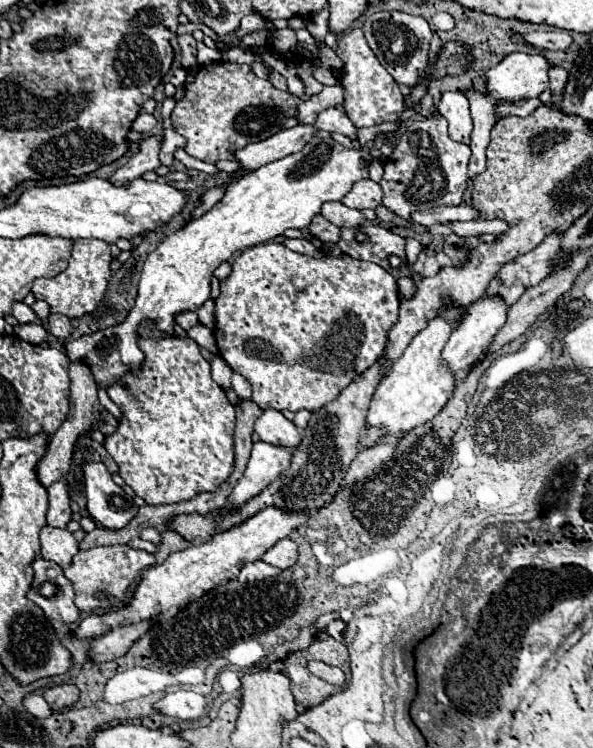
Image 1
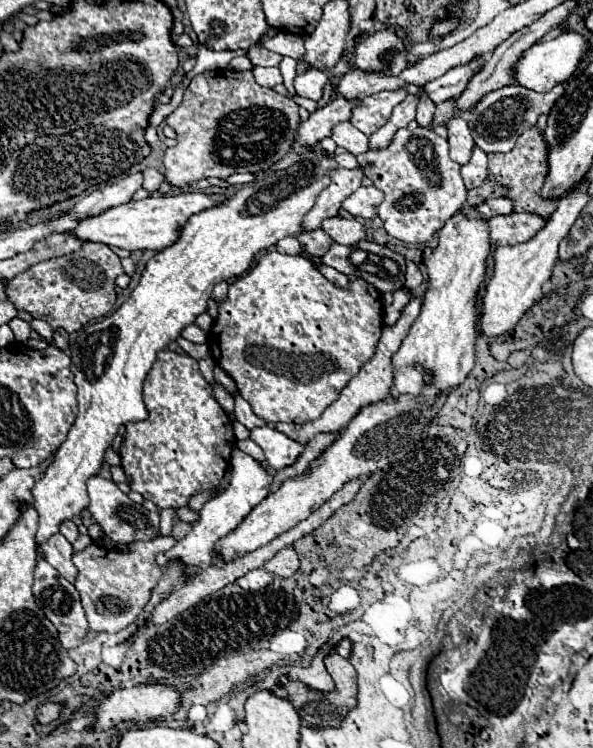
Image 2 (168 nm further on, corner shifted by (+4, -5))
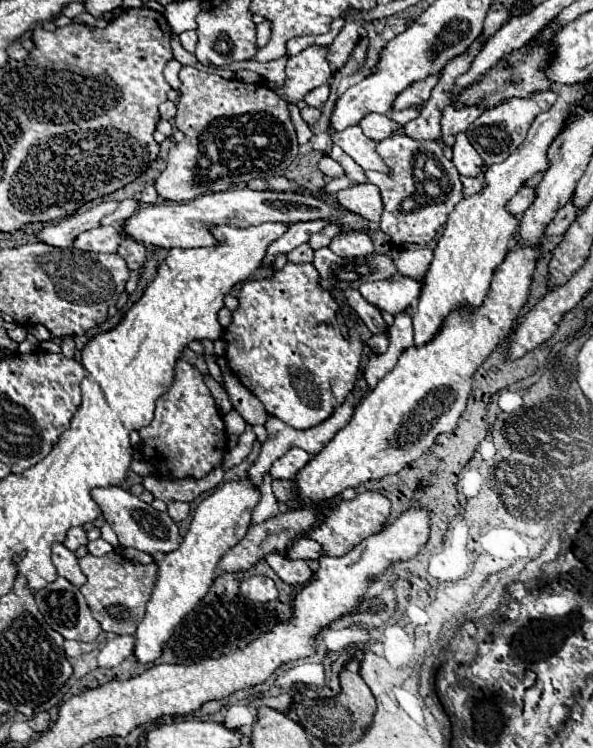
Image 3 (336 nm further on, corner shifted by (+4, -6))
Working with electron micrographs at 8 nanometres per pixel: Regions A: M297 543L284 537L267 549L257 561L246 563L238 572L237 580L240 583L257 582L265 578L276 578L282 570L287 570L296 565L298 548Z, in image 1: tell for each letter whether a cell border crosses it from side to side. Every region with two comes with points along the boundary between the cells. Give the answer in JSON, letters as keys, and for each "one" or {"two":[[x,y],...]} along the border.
{"A":{"two":[[259,558],[275,566],[280,571]]}}

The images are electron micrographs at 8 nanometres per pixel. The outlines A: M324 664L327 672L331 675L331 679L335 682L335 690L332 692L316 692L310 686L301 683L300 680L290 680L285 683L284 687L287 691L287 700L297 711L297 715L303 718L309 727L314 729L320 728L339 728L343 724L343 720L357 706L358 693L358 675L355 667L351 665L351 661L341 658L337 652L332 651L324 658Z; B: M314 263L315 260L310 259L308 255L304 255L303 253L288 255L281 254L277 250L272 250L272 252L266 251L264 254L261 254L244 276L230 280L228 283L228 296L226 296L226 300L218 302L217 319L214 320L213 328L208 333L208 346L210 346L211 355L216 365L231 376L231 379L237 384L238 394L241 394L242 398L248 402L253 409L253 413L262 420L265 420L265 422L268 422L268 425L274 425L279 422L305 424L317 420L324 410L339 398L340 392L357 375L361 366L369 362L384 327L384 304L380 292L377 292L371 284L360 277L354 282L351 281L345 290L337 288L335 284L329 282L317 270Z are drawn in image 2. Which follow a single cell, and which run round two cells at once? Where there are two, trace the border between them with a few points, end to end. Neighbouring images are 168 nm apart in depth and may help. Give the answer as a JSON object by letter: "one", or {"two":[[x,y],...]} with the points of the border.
{"A":"one","B":"one"}

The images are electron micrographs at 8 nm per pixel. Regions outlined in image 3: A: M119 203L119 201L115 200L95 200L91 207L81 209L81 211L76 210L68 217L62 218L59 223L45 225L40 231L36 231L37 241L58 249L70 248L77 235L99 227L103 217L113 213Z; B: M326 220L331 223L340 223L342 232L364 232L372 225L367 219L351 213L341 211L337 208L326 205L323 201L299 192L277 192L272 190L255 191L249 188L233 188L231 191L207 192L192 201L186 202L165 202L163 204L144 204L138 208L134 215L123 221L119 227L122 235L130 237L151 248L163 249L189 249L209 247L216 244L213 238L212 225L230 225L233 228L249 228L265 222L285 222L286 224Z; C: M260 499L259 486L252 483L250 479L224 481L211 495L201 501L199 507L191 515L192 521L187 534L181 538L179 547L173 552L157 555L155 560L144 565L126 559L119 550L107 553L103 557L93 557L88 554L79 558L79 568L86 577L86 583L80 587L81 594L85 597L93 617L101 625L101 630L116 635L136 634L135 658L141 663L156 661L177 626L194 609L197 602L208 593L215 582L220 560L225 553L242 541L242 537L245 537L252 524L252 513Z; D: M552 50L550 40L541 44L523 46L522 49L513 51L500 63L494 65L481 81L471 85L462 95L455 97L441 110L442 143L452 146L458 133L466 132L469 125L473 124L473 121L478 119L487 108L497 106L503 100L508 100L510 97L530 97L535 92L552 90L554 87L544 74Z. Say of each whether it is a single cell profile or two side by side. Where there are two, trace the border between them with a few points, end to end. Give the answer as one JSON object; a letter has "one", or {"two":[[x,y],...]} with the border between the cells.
{"A":"one","B":"one","C":{"two":[[156,558],[156,581],[145,606],[144,614],[136,626],[136,633]]},"D":{"two":[[453,101],[455,105],[460,107],[464,104],[472,104],[481,100],[487,107]]}}

